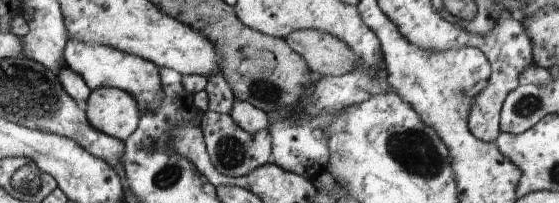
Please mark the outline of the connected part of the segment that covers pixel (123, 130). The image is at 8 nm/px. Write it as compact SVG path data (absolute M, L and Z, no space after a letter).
M115 87L98 88L85 103L87 117L102 133L125 142L140 127L141 108L132 94Z

